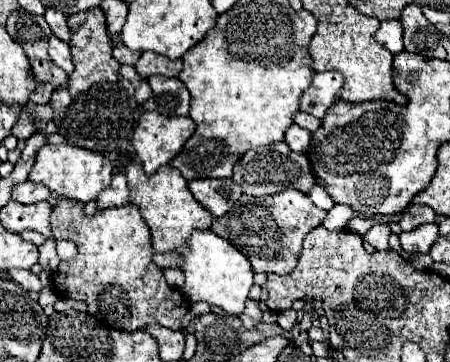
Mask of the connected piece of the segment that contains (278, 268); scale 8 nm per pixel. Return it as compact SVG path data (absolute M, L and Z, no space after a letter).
M296 190L264 198L250 198L244 194L230 212L212 222L210 230L226 238L232 246L240 248L240 252L250 260L254 272L274 272L282 276L290 274L296 268L304 236L318 224L322 224L324 216L326 210L320 210L306 194Z

